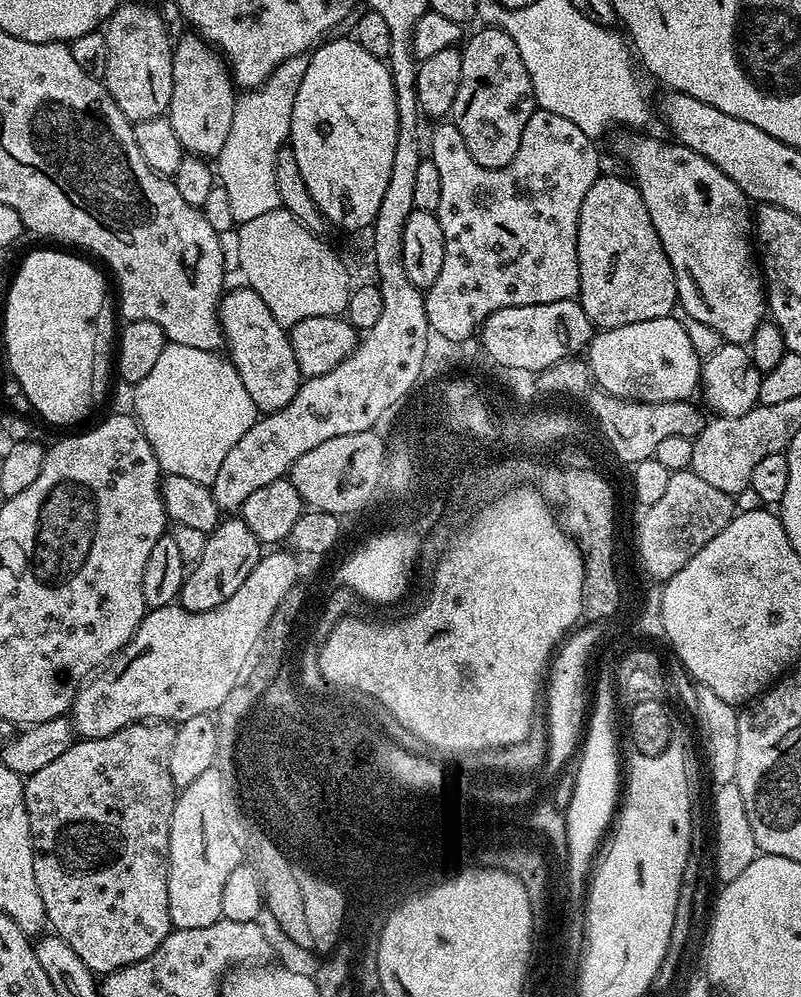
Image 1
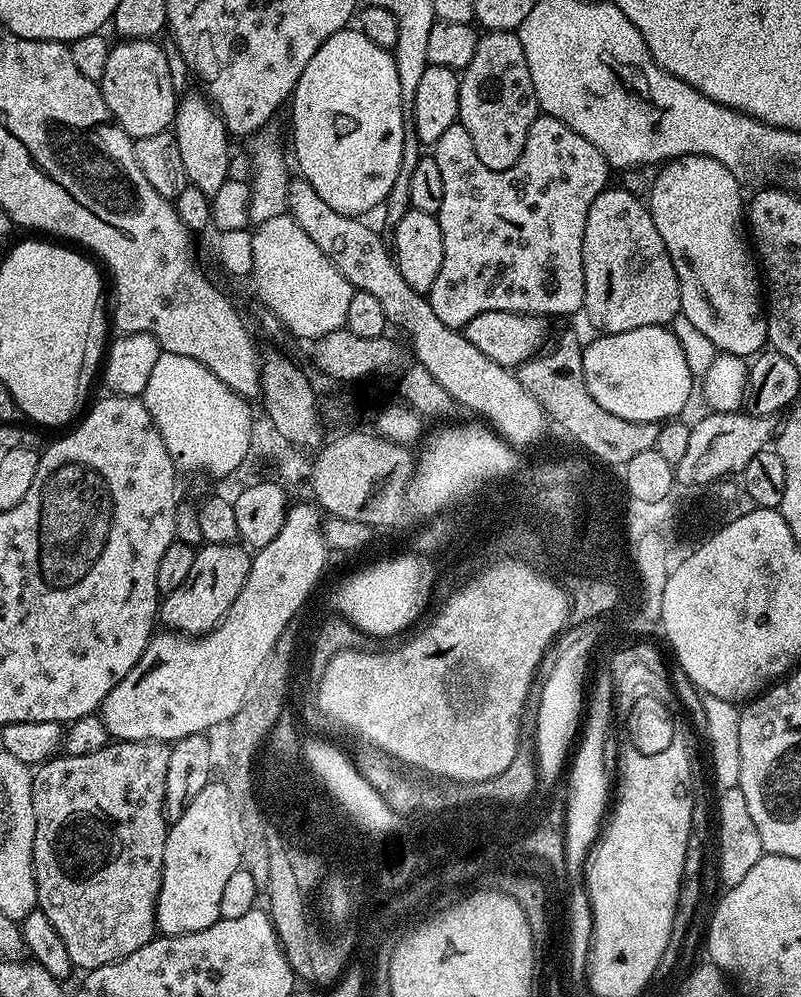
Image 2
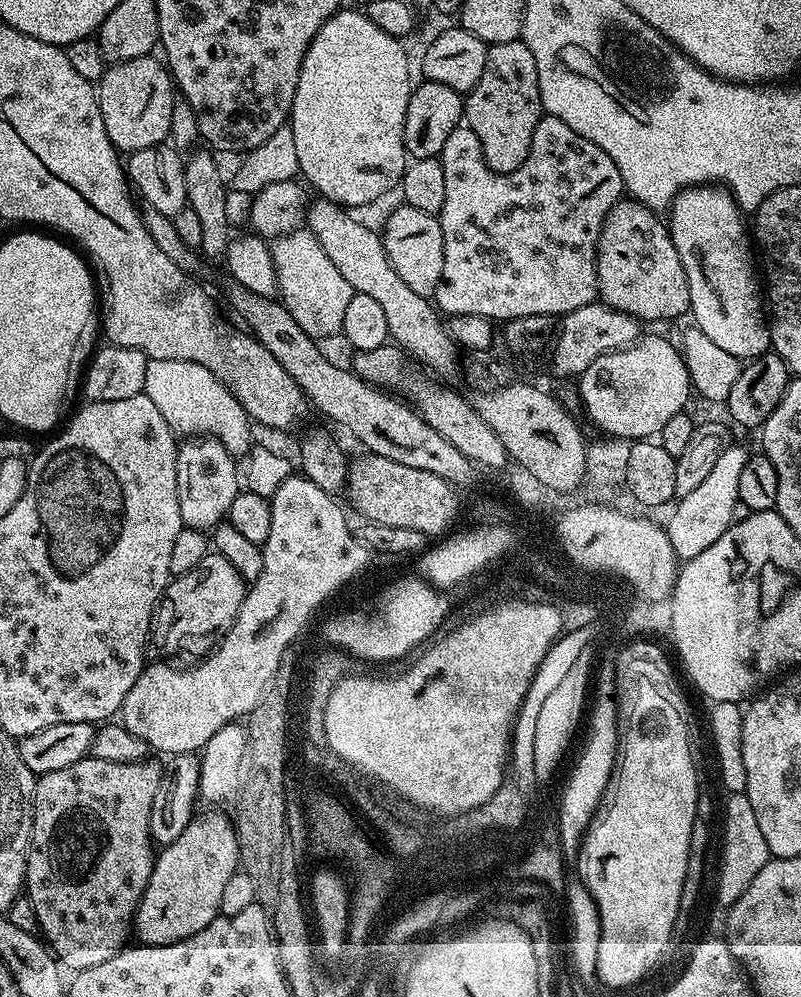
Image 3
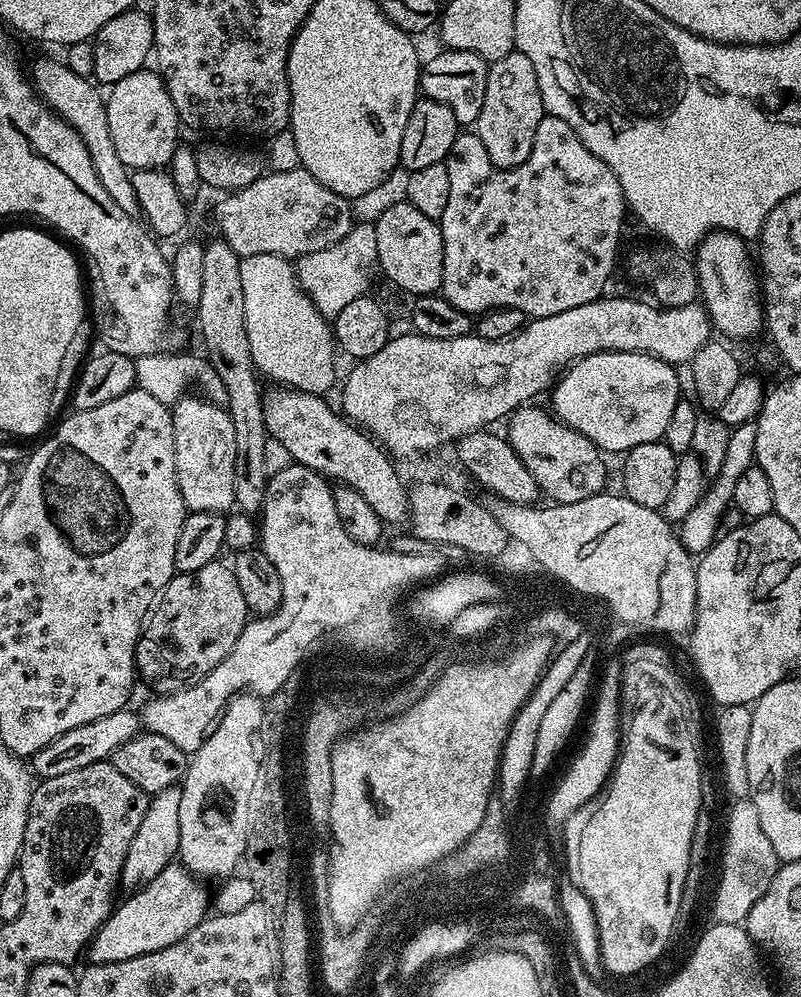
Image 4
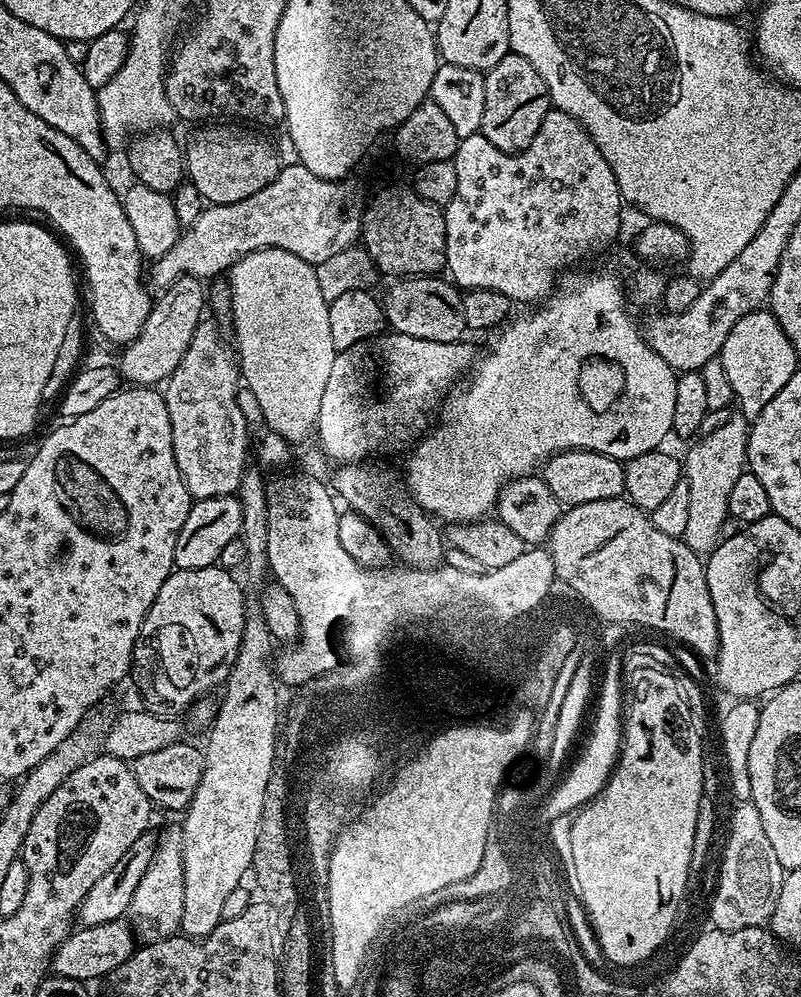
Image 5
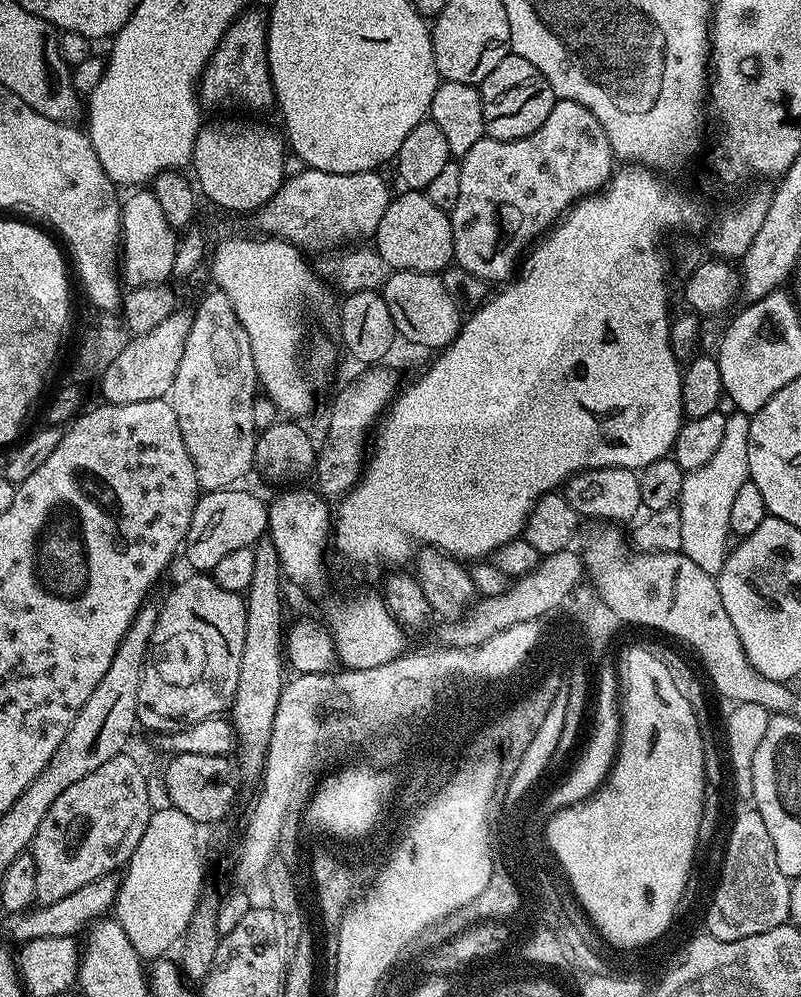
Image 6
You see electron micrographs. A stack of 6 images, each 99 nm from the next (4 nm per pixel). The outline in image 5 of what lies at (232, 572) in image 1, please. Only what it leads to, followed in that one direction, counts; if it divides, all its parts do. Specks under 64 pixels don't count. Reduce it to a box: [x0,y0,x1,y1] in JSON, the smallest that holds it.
[131,566,246,717]

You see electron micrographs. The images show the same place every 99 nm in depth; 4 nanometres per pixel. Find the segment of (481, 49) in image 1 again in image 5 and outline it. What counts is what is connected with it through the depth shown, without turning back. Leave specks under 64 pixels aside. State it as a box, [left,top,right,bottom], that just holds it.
[482,50,552,154]

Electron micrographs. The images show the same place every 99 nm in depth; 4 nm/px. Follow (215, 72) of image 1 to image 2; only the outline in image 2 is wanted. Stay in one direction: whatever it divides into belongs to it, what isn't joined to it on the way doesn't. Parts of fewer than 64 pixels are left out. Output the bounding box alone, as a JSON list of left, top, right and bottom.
[174,91,233,198]

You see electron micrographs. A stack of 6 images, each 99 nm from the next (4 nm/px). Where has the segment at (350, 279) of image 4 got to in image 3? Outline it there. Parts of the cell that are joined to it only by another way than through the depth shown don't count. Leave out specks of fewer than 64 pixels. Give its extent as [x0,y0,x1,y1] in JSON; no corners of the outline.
[270,227,353,342]

